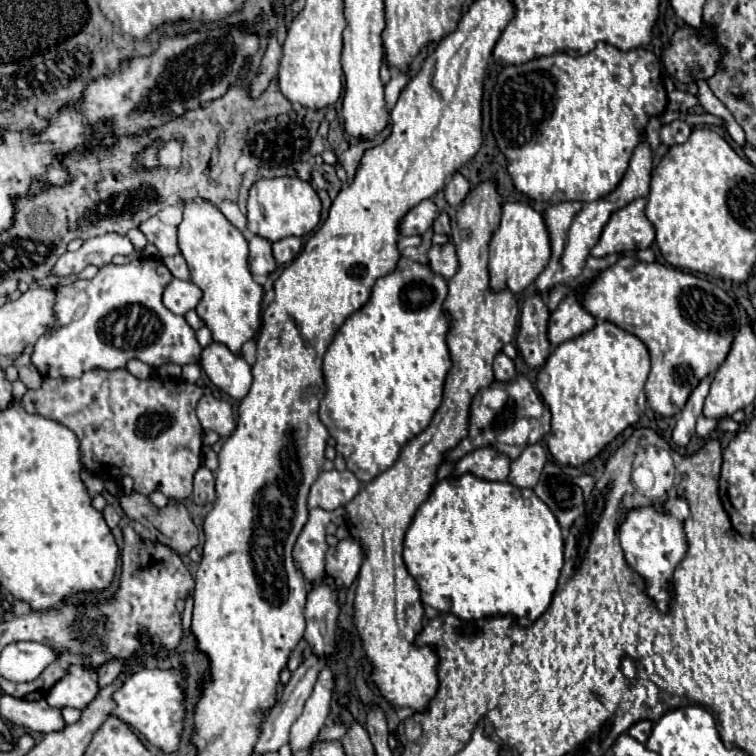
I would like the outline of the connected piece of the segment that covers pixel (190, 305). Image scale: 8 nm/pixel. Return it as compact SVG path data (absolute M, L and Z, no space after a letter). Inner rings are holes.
M174 279L164 291L164 305L176 315L186 315L198 305L200 297L202 291L192 281Z

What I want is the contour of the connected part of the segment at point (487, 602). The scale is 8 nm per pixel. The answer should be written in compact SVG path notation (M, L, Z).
M470 473L456 477L456 479L444 479L440 481L430 497L426 499L426 503L420 505L420 509L414 515L412 525L406 531L406 539L404 539L404 563L408 573L416 579L418 587L420 587L420 597L424 605L430 605L432 609L440 611L440 613L452 613L460 619L482 619L482 617L516 617L520 627L530 627L550 605L552 595L556 591L556 583L560 577L560 569L564 563L564 539L562 539L562 529L556 521L556 517L552 515L552 511L548 509L548 505L544 501L540 501L536 497L536 493L532 489L520 489L510 485L508 481L484 481L478 479Z

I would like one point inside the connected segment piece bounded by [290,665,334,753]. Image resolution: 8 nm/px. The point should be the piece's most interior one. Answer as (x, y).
(306, 728)

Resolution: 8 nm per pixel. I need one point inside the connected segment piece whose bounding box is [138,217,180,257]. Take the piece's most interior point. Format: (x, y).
(163, 236)

